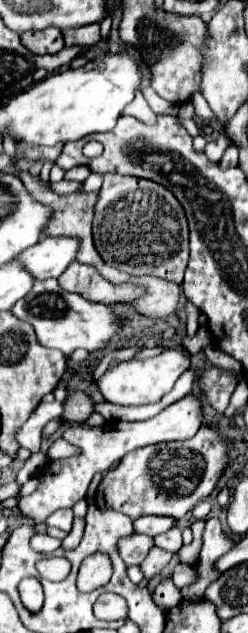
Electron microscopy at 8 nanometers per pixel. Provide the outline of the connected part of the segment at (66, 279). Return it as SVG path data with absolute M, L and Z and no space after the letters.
M78 261L70 263L70 267L58 277L58 283L64 291L78 293L84 299L90 299L96 303L106 303L106 305L132 301L144 293L140 287L134 287L128 283L112 285L92 265L82 265Z

